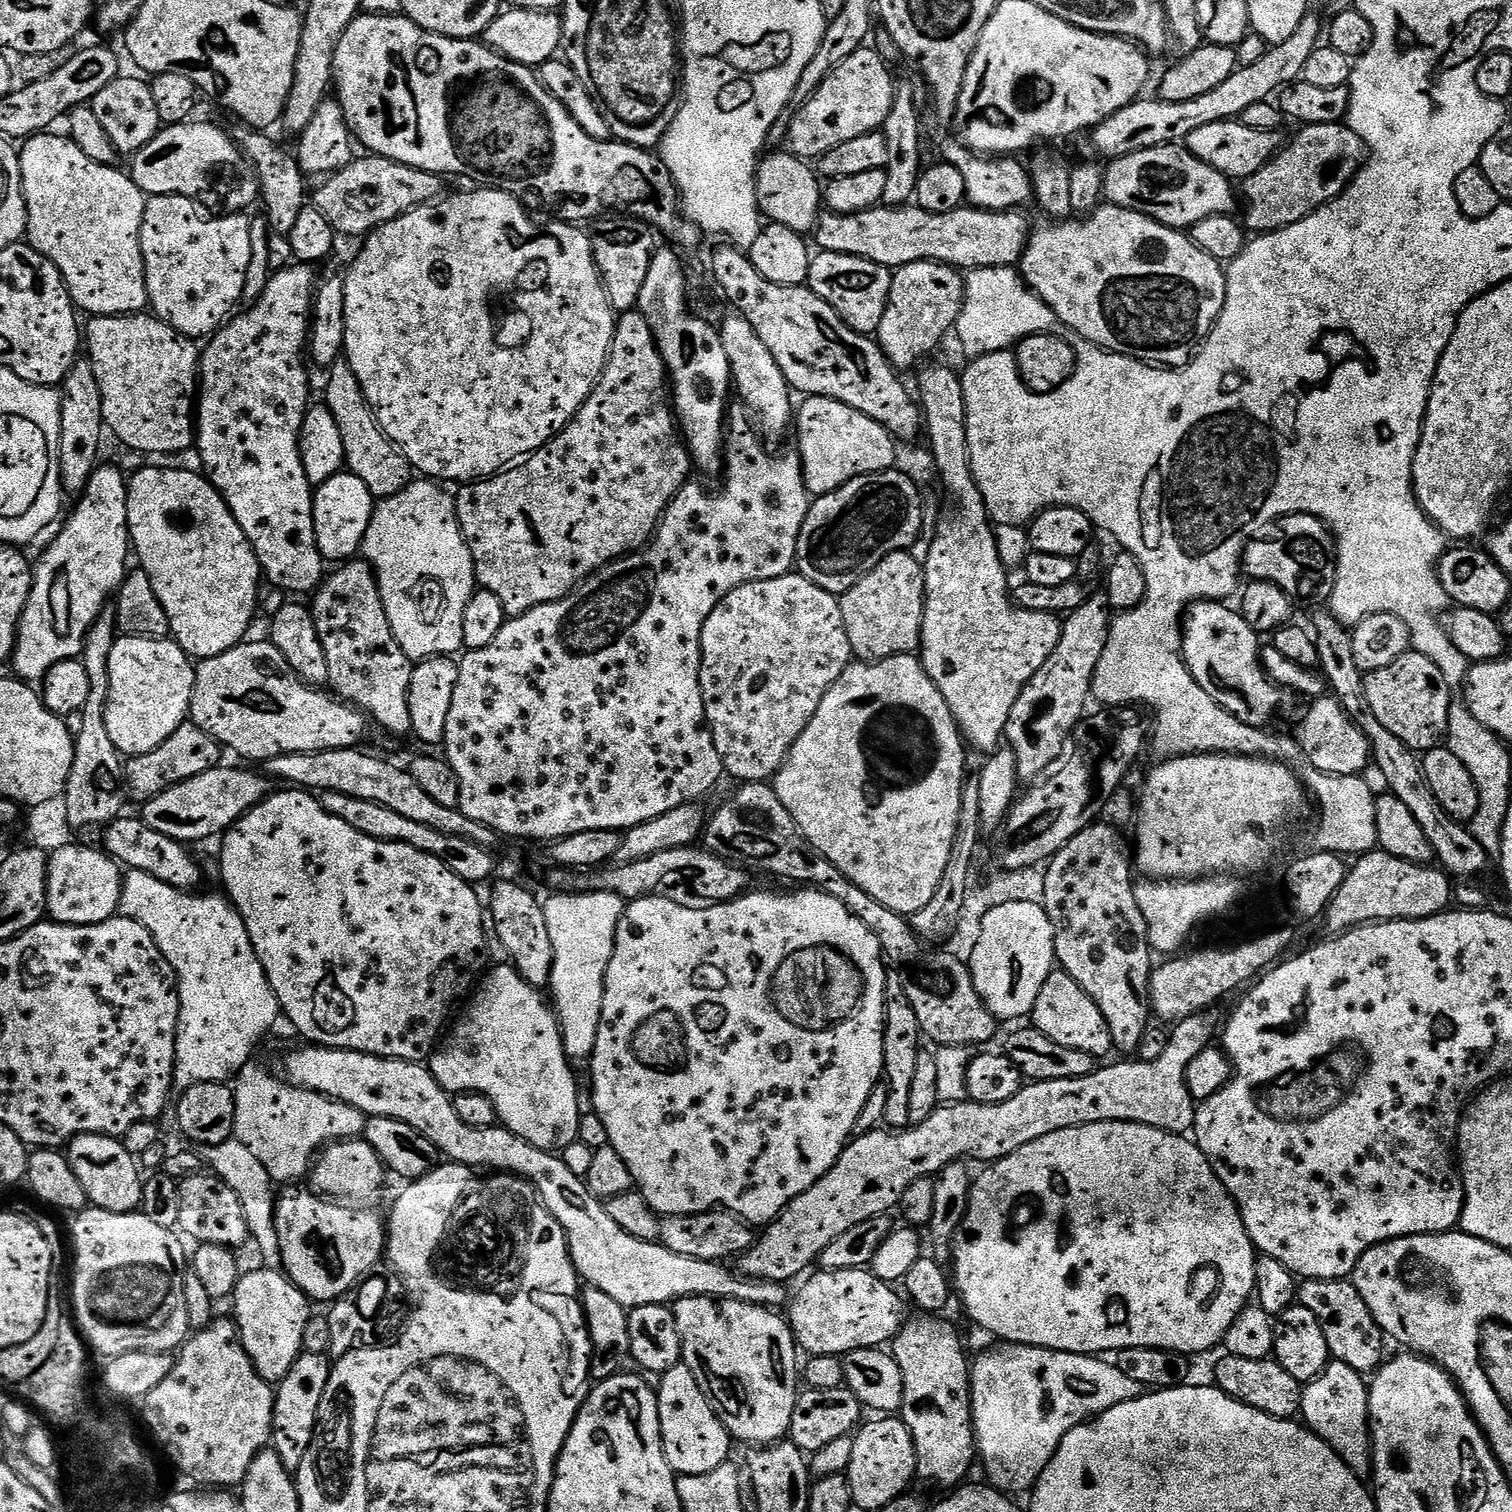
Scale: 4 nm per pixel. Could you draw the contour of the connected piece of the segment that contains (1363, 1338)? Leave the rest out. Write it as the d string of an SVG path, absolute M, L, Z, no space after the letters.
M1351 1279L1304 1280L1298 1288L1298 1303L1306 1306L1310 1314L1314 1314L1314 1318L1318 1318L1322 1334L1326 1334L1326 1346L1332 1360L1342 1362L1350 1366L1350 1370L1358 1370L1362 1374L1375 1373L1385 1363L1385 1334L1378 1322L1374 1322L1370 1306L1362 1302L1362 1294L1358 1294Z

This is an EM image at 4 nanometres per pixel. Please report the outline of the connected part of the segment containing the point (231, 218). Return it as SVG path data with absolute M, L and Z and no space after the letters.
M149 196L144 201L144 217L140 231L151 311L159 319L174 326L174 330L193 338L215 336L237 311L236 303L241 303L244 295L246 266L250 266L252 225L249 217L244 214L224 214L216 218L220 220L211 220L203 214L208 215L201 211L197 201L188 196Z

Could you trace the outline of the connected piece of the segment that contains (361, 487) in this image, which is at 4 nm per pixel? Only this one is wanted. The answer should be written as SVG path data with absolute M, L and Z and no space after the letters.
M341 472L319 485L313 493L315 540L325 561L346 562L353 559L363 545L370 518L375 512L376 499L356 475Z

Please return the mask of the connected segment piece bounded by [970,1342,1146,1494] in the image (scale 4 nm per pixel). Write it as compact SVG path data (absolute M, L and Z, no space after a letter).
M1001 1343L1000 1348L985 1356L975 1357L970 1368L972 1381L972 1429L976 1432L976 1451L979 1463L984 1463L987 1483L1005 1493L1035 1489L1036 1481L1054 1458L1062 1438L1080 1424L1101 1416L1106 1410L1127 1400L1136 1400L1146 1390L1138 1382L1126 1378L1115 1363L1099 1355L1083 1356L1073 1352L1055 1352L1049 1348L1035 1348L1029 1344Z

